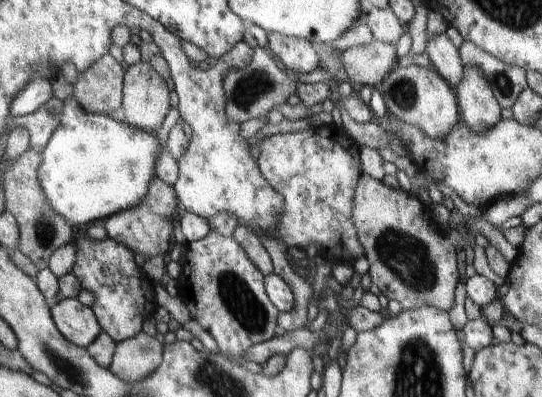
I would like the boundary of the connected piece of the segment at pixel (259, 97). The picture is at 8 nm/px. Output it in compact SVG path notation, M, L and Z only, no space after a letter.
M257 46L247 67L231 68L224 75L225 111L229 119L233 119L233 123L244 124L251 119L267 118L273 107L281 107L291 95L297 95L299 85L300 81L297 81L295 74L288 72L278 60L271 58L263 48Z

